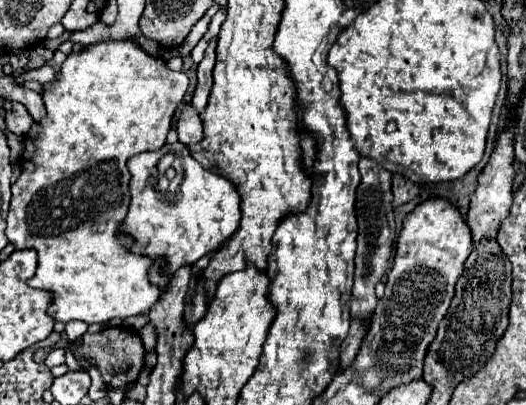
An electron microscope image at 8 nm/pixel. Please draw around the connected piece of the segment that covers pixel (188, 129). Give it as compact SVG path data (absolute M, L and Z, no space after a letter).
M186 107L178 119L176 131L178 131L178 139L182 143L186 143L186 145L200 143L202 135L204 135L204 125L202 125L200 115L196 115L196 111L192 107Z

